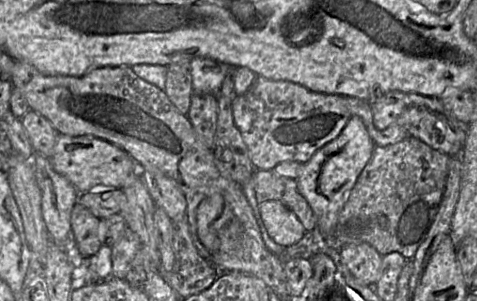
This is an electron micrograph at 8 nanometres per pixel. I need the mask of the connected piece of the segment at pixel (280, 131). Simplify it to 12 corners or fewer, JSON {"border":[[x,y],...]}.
{"border":[[257,76],[232,104],[254,169],[303,165],[343,97]]}

